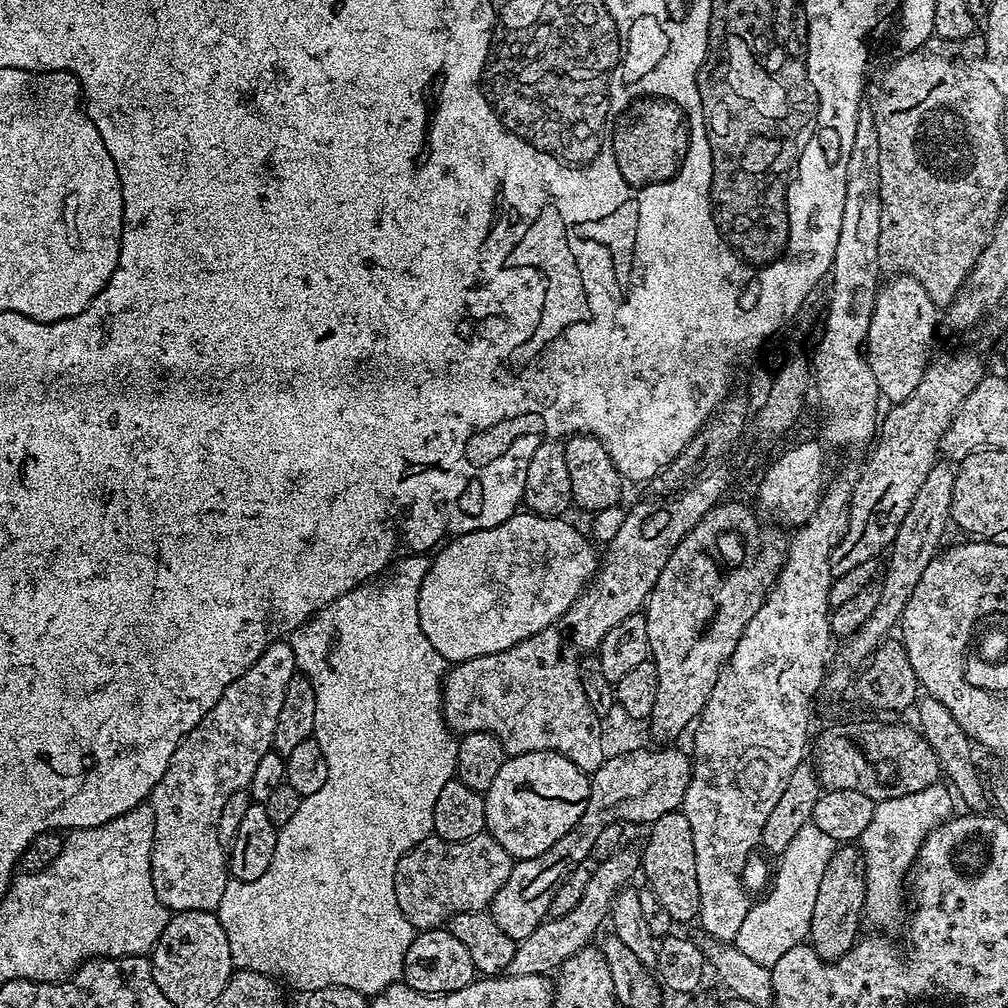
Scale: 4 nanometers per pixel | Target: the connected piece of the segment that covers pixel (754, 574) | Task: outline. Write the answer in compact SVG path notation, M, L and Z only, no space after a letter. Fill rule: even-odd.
M721 502L714 505L701 518L698 526L694 526L694 530L690 530L682 538L682 542L678 542L678 546L670 554L666 566L662 566L662 574L658 574L658 582L649 594L647 605L642 612L646 618L646 635L650 637L650 659L656 663L658 670L658 698L654 698L654 710L650 717L650 725L652 724L653 734L658 739L664 740L660 742L675 741L672 740L675 736L682 735L684 731L687 733L699 720L700 711L706 706L706 698L710 698L710 690L714 690L714 682L718 682L718 674L724 668L724 663L730 658L730 654L734 654L734 646L738 646L738 638L742 638L742 630L746 630L750 618L754 618L754 614L758 614L758 606L762 606L762 602L768 597L768 592L774 586L776 576L782 570L784 559L788 557L789 537L787 535L784 537L780 533L783 531L775 523L763 524L746 505L728 503Z

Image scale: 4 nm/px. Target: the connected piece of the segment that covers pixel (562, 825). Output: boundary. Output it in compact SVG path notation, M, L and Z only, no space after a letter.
M527 752L521 756L508 756L502 770L498 770L494 782L490 782L488 791L483 793L486 806L486 822L484 823L487 835L492 836L502 846L502 850L509 852L513 861L526 858L538 858L538 854L546 854L566 830L582 818L586 810L586 802L590 798L590 776L574 766L570 758L557 752Z

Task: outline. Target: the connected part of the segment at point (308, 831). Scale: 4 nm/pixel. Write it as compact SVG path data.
M424 554L405 556L395 561L383 578L360 584L354 590L342 594L342 598L330 602L330 606L311 616L290 637L297 669L314 686L312 735L318 746L322 746L322 754L326 754L328 773L322 790L318 790L318 794L303 797L294 818L279 825L274 859L270 861L266 874L262 874L262 878L254 878L254 882L229 879L226 891L222 893L222 902L218 902L215 913L222 922L222 930L226 930L226 938L230 938L230 954L237 969L260 972L273 978L285 976L294 987L301 988L301 993L304 994L323 988L349 988L371 998L387 990L390 985L401 983L406 950L410 950L410 942L415 938L417 929L413 928L406 914L402 914L402 906L398 906L398 894L394 894L394 874L400 859L410 852L415 844L433 835L434 802L438 802L442 786L446 786L446 782L455 777L460 745L459 739L444 721L446 661L442 654L438 654L438 650L434 650L434 646L430 646L430 641L426 639L426 634L422 634L418 622L418 590L422 586L422 578L428 573L429 563L429 557Z

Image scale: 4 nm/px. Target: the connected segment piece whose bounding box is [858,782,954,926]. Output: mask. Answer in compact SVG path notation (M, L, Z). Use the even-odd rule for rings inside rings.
M937 782L915 794L877 801L874 817L858 841L866 878L864 920L867 925L892 926L897 922L904 908L906 877L915 865L922 842L937 825L951 817L952 800L954 804L951 789Z

